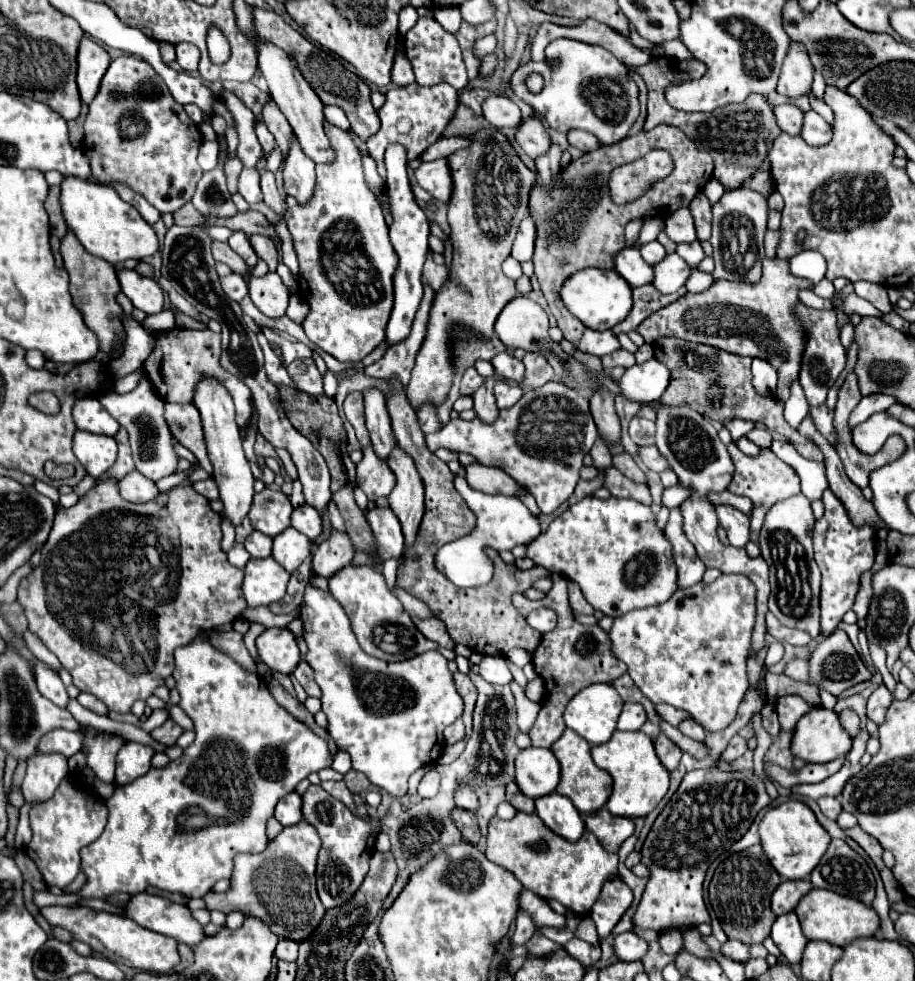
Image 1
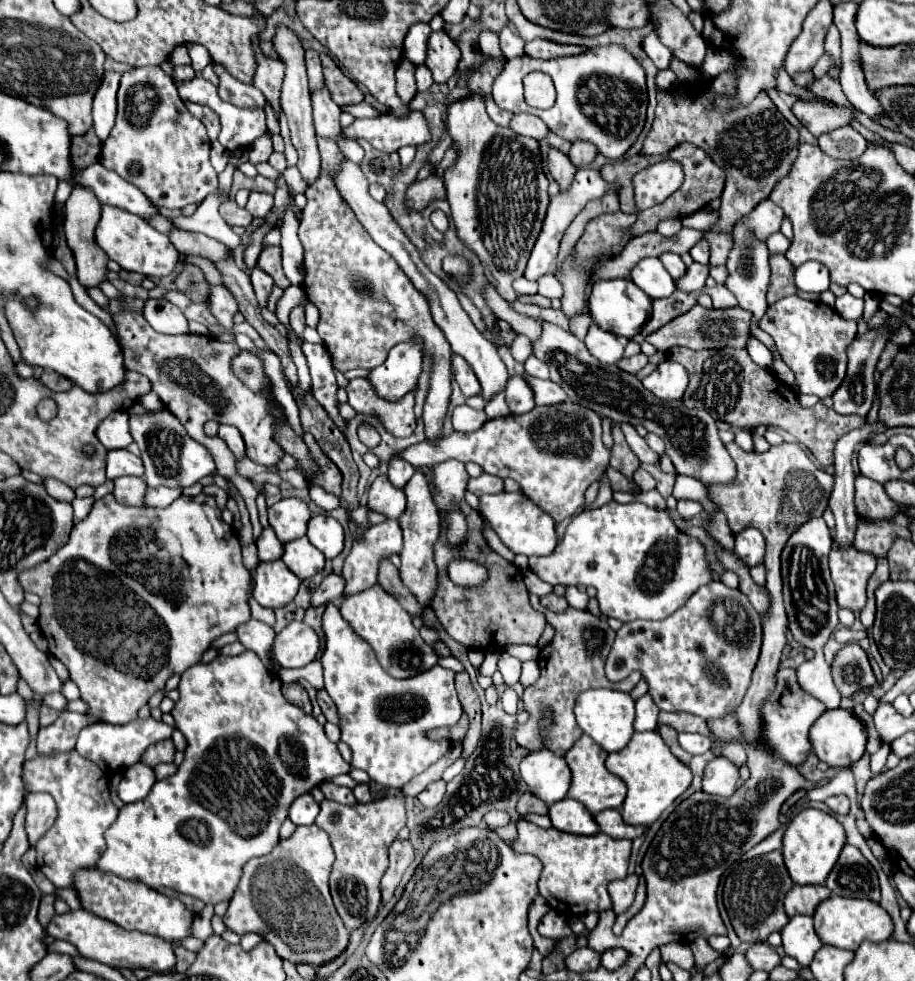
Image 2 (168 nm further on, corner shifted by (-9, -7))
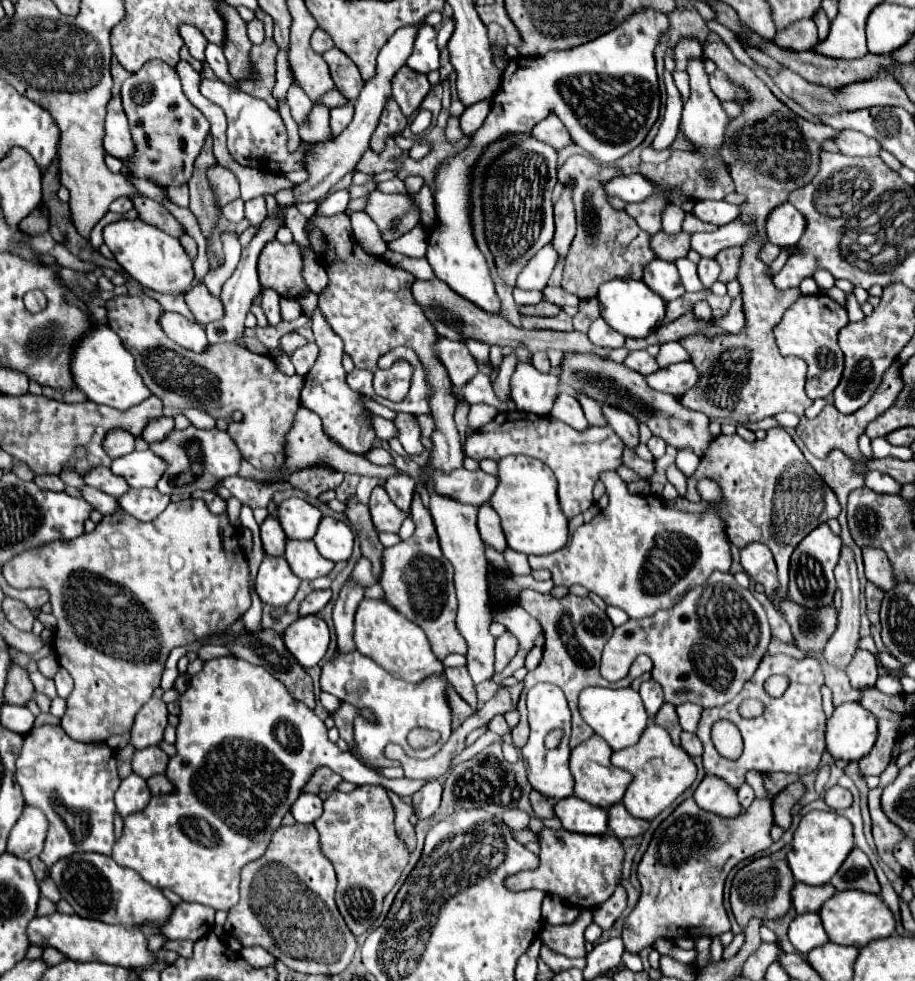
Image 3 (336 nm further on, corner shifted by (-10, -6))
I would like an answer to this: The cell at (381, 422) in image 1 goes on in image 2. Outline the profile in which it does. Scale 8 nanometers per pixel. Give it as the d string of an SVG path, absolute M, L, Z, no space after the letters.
M395 452L395 454L391 456L387 476L389 476L389 480L391 480L393 486L403 488L405 482L413 476L413 472L415 472L415 468L413 468L411 464L407 464L407 460L403 460L403 458L399 456L399 452Z

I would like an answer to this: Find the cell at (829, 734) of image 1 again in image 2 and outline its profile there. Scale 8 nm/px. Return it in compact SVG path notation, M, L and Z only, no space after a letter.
M837 708L827 710L811 726L809 740L821 762L827 762L831 768L849 768L863 756L867 734L859 718Z

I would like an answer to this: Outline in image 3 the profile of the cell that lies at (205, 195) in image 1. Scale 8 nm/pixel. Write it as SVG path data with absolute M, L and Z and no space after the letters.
M236 199L232 203L228 203L226 207L221 208L221 212L230 219L230 221L242 221L244 219L244 201Z

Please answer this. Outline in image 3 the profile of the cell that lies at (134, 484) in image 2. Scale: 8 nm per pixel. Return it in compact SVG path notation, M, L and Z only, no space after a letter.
M92 467L84 477L84 483L88 487L96 487L96 489L102 489L104 493L112 495L112 497L120 497L124 495L130 487L124 479L120 479L118 475L114 475L110 469L106 467Z

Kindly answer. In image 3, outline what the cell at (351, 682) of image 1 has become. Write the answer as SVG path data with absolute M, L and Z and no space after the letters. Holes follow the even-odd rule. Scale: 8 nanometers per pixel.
M352 651L344 655L334 655L322 669L320 677L322 691L336 695L340 701L354 705L356 709L372 709L378 717L378 723L370 723L362 715L356 717L354 721L354 741L356 741L356 751L354 755L364 761L366 765L378 765L378 767L390 767L398 765L398 761L390 761L384 755L384 747L388 743L398 743L408 757L416 759L430 759L450 737L450 707L446 701L446 689L450 683L444 677L428 677L422 683L408 683L394 679L390 673L386 673L380 665L376 665L370 657ZM414 727L426 727L426 729L436 729L440 731L440 739L436 745L428 749L412 749L406 743L406 735Z

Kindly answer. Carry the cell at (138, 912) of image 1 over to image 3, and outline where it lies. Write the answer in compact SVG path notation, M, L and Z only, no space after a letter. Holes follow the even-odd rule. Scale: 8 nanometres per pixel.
M76 853L68 859L60 859L50 867L50 879L56 883L62 899L66 899L76 915L86 919L96 919L102 923L138 927L142 923L164 923L172 913L172 903L162 895L160 889L146 883L136 871L116 865L110 855L96 853ZM118 905L118 913L116 913Z

